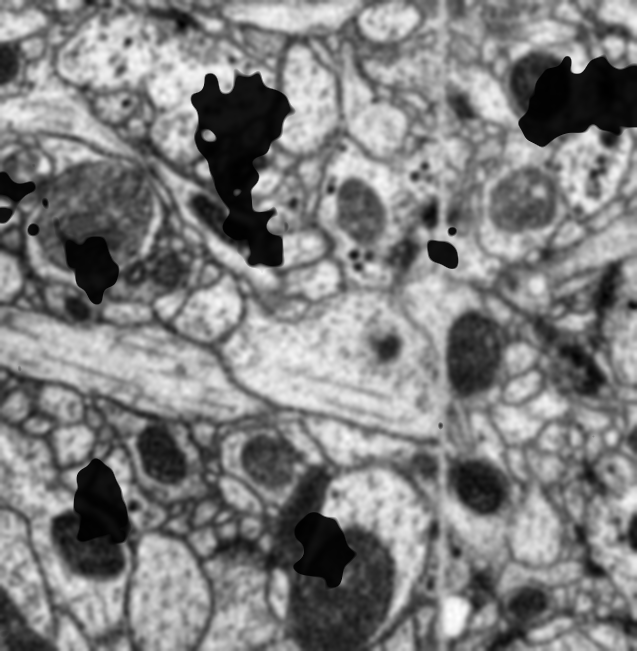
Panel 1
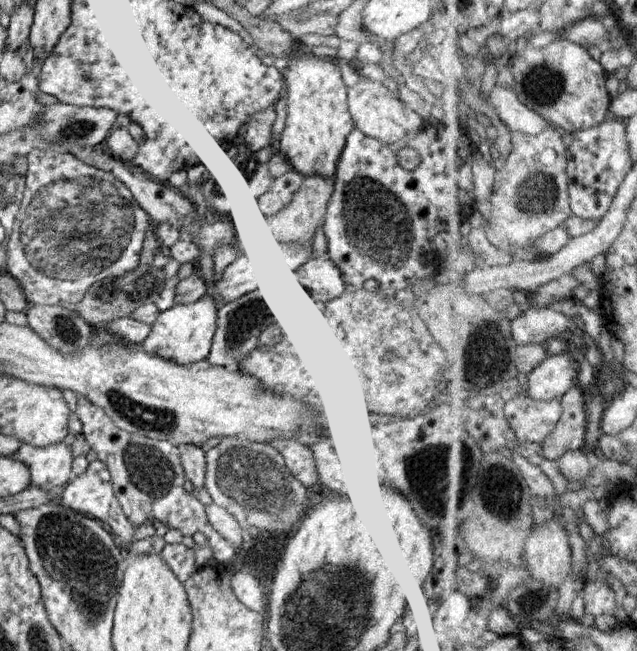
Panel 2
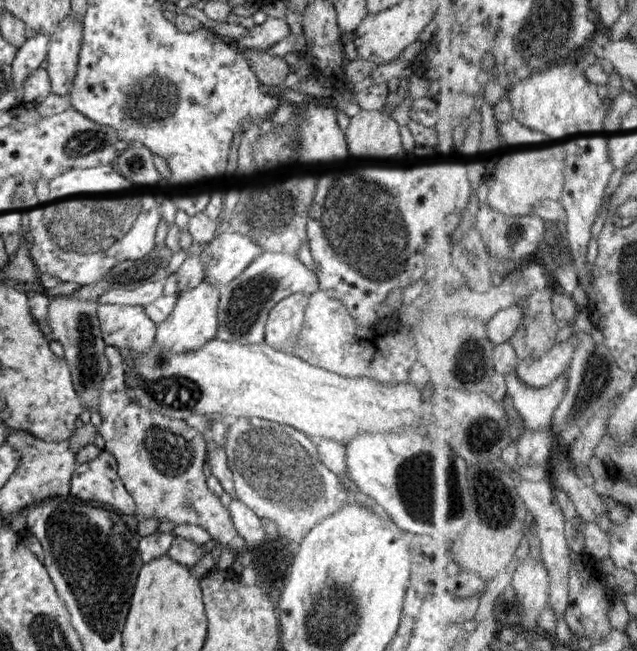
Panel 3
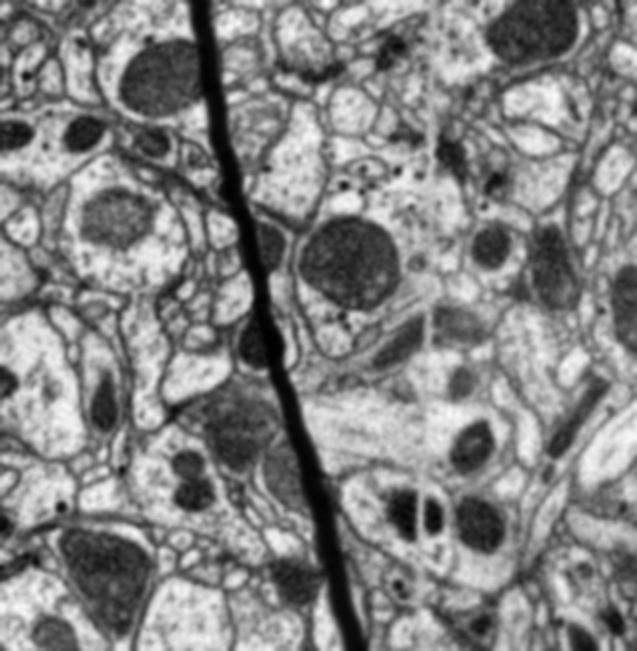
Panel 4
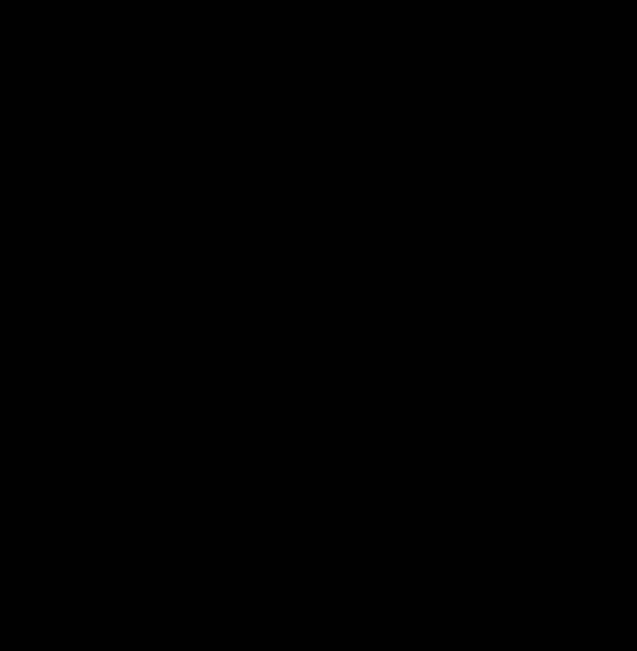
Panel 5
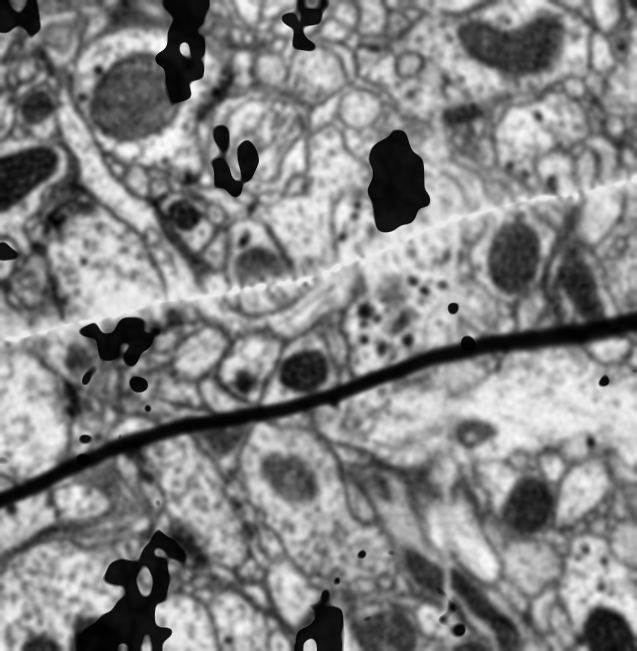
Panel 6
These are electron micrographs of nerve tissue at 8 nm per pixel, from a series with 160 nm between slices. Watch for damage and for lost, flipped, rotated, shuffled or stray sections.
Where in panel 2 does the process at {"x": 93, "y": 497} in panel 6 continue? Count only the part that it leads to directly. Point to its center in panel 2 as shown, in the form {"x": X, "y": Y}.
{"x": 92, "y": 494}

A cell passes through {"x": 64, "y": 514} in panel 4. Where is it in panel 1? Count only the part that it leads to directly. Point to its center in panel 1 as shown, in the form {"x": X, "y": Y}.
{"x": 72, "y": 444}

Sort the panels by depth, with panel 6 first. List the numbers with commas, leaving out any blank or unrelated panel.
6, 4, 3, 2, 1

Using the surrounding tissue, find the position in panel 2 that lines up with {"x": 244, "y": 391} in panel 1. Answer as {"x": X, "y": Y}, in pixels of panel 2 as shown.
{"x": 223, "y": 401}

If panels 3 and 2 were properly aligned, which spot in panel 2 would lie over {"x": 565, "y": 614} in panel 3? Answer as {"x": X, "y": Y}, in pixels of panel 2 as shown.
{"x": 579, "y": 613}

